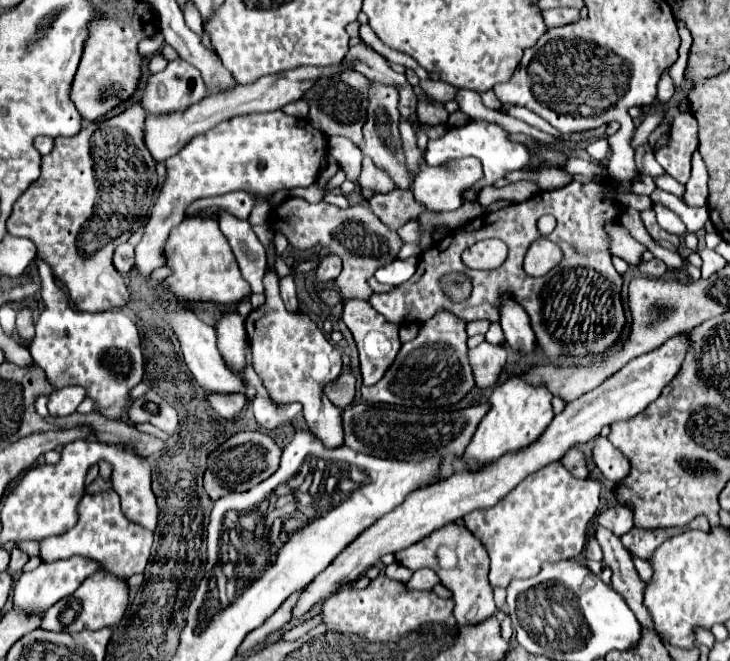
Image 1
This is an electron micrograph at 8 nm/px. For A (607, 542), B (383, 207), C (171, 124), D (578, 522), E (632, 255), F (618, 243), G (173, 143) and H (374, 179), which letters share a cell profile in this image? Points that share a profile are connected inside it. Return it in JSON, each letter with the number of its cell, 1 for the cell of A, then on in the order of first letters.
{"A":1,"B":2,"C":3,"D":4,"E":5,"F":5,"G":3,"H":6}

